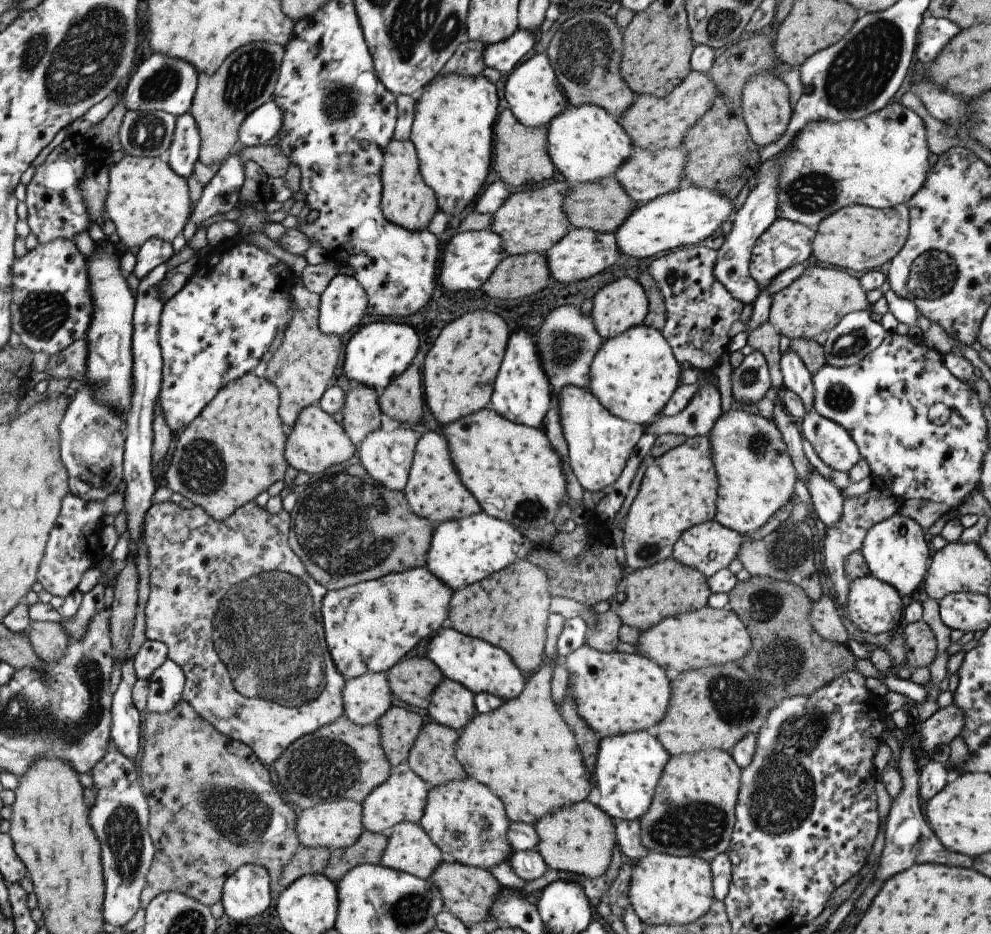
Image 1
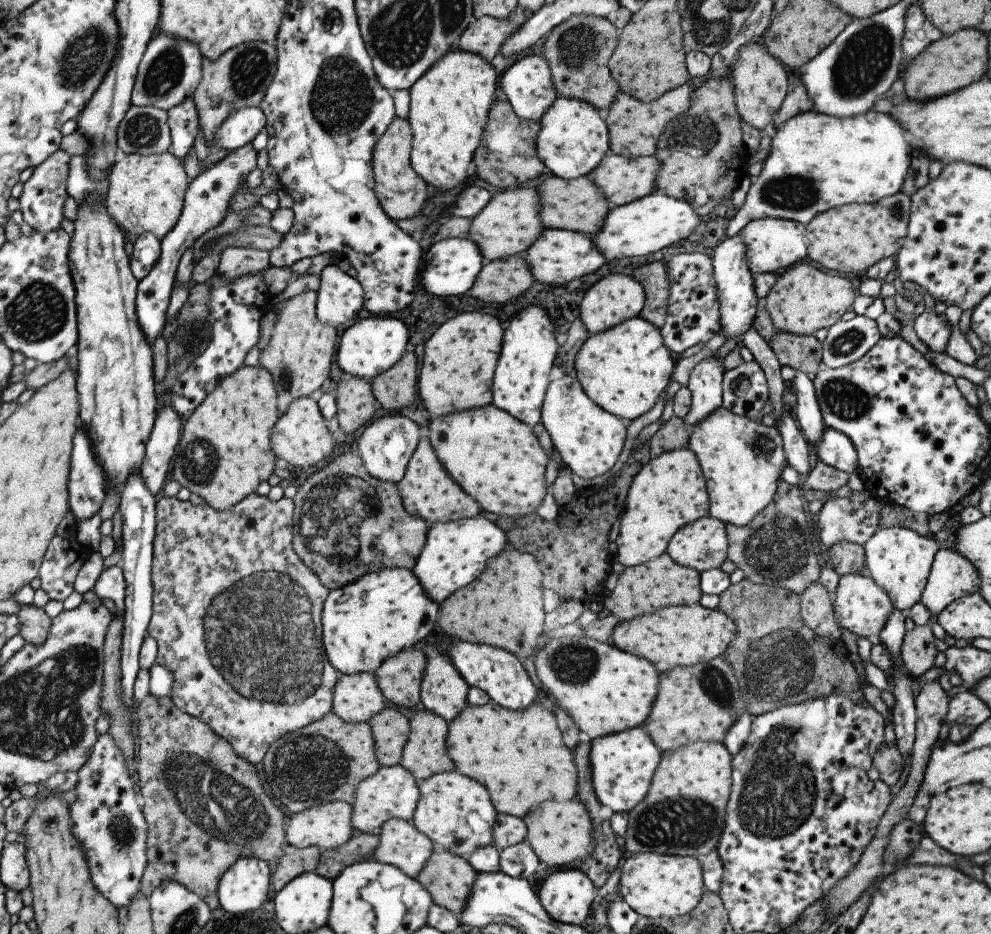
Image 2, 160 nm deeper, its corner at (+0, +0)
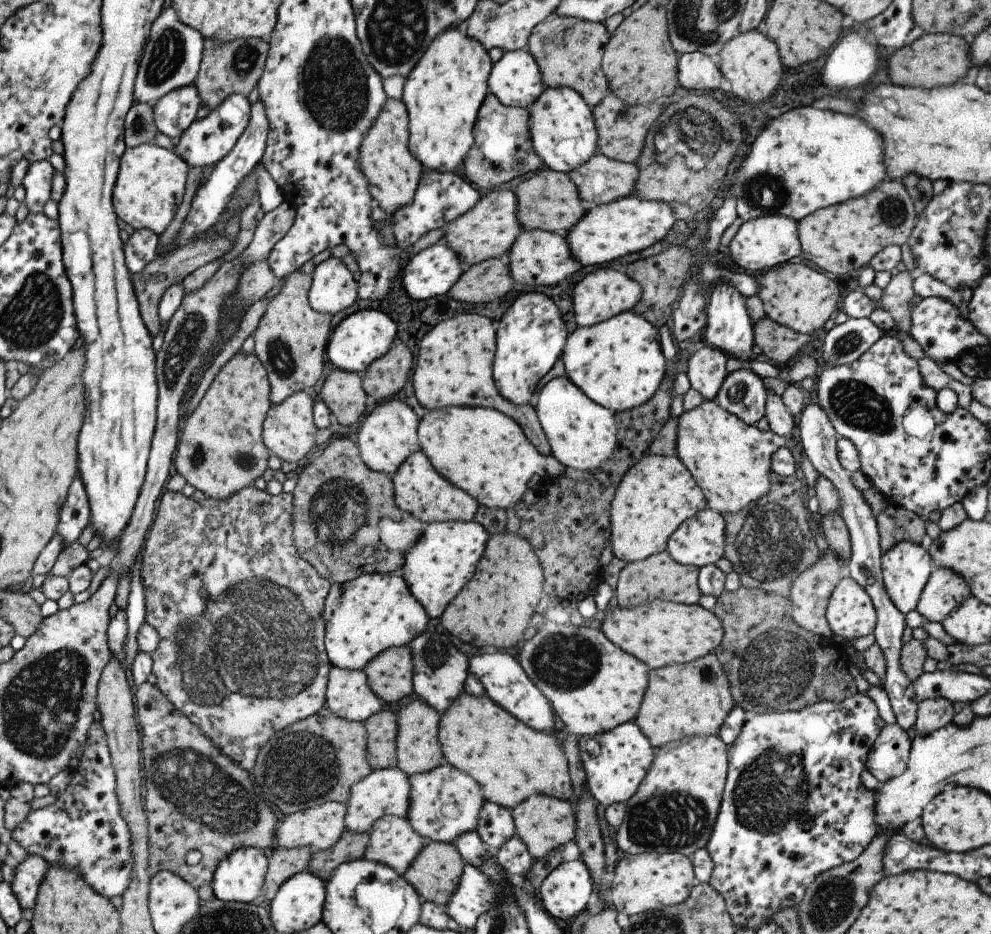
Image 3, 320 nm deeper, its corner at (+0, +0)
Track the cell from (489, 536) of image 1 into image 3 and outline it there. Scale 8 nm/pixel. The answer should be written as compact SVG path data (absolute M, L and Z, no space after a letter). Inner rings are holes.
M473 521L434 522L424 525L417 542L404 552L398 573L429 619L440 618L449 600L473 576L488 536L487 531Z

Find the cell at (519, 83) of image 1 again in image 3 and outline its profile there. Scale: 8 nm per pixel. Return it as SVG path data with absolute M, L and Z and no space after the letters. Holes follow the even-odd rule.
M515 50L503 52L492 64L487 86L502 105L528 110L543 83L535 59L528 52Z

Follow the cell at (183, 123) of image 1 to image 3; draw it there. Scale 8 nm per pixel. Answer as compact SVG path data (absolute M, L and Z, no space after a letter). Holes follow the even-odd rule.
M193 83L167 91L151 105L157 131L173 141L195 120L201 106Z

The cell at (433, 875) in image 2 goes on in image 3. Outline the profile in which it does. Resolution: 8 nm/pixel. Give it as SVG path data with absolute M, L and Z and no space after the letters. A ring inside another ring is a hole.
M426 840L417 856L409 863L402 877L415 889L421 901L434 902L445 906L449 895L459 882L464 861L457 849L451 843L440 843Z

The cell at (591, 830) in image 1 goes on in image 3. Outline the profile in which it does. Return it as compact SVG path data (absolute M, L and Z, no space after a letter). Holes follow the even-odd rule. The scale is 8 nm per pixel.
M532 794L509 810L515 827L515 836L526 846L534 861L573 840L575 824L571 809L573 808L569 801L557 800L544 794Z

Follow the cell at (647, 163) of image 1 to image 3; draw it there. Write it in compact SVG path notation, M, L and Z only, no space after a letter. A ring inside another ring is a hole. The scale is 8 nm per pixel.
M595 152L583 164L565 173L575 185L578 197L583 204L600 205L631 194L636 181L637 169L633 163L611 160Z

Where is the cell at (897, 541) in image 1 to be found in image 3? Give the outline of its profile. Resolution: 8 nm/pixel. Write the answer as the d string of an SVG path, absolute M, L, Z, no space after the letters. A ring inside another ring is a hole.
M899 540L880 555L881 578L886 595L903 616L916 608L922 588L933 569L934 564L925 549L925 543L916 545L911 541Z

